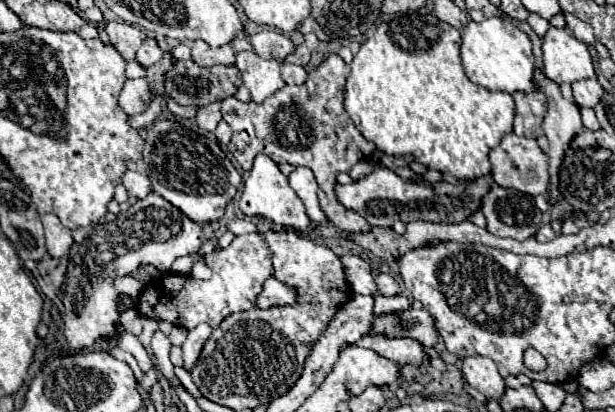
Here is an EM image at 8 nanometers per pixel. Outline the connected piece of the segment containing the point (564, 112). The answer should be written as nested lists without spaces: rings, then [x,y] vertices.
[[[536,70],[534,82],[538,90],[542,90],[548,98],[548,114],[544,116],[544,134],[548,136],[550,150],[548,150],[548,172],[550,172],[550,190],[548,190],[548,204],[556,204],[560,200],[558,188],[558,172],[560,162],[564,160],[564,150],[568,150],[568,142],[584,128],[580,120],[580,108],[576,102],[564,100],[556,82],[548,80],[542,72]]]

